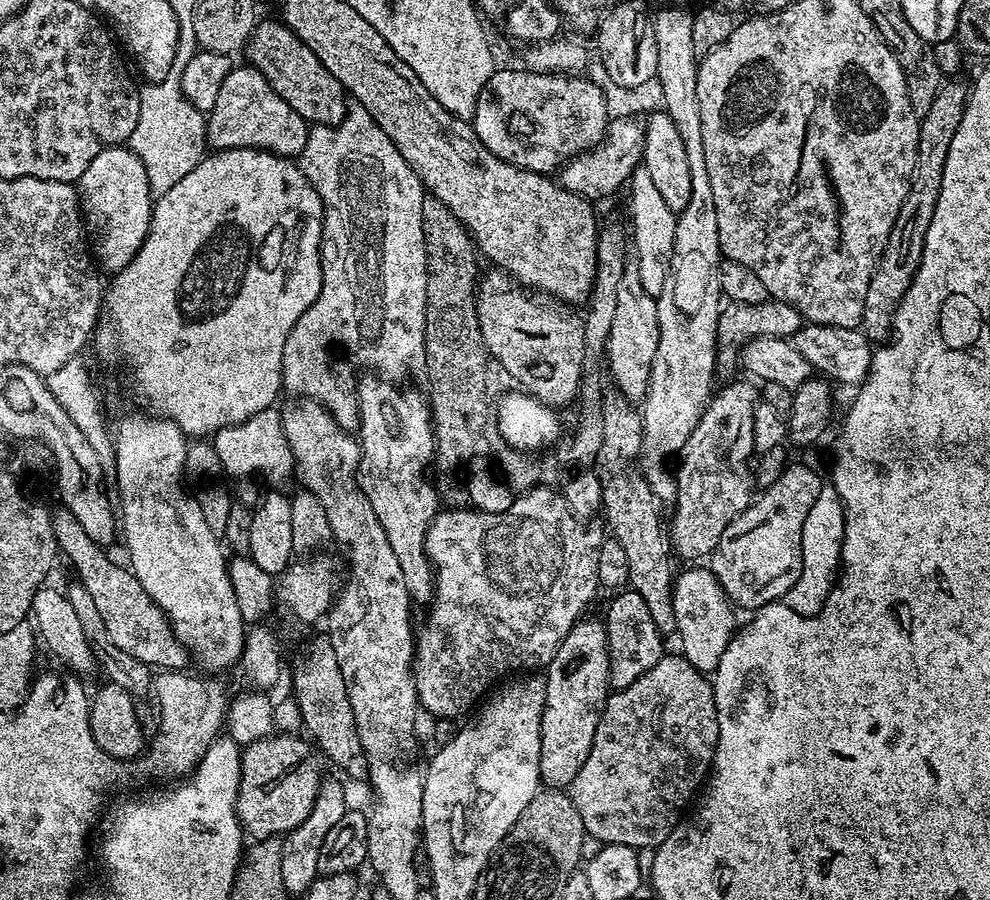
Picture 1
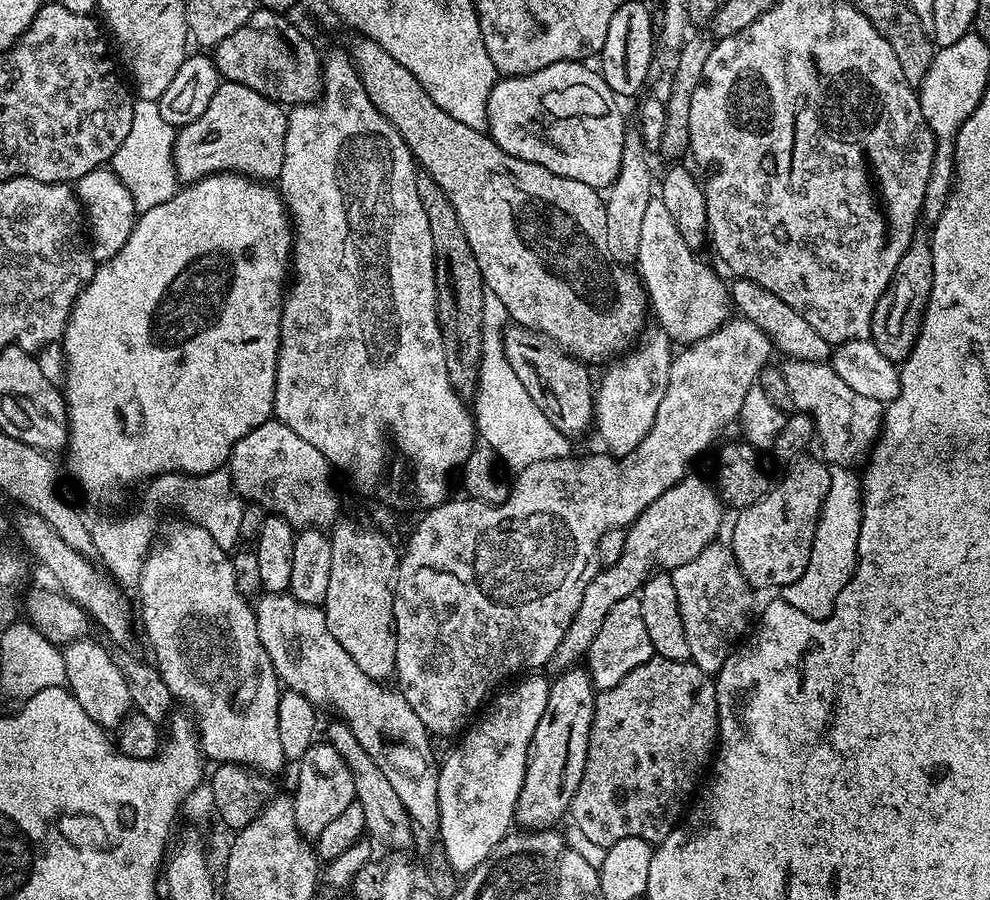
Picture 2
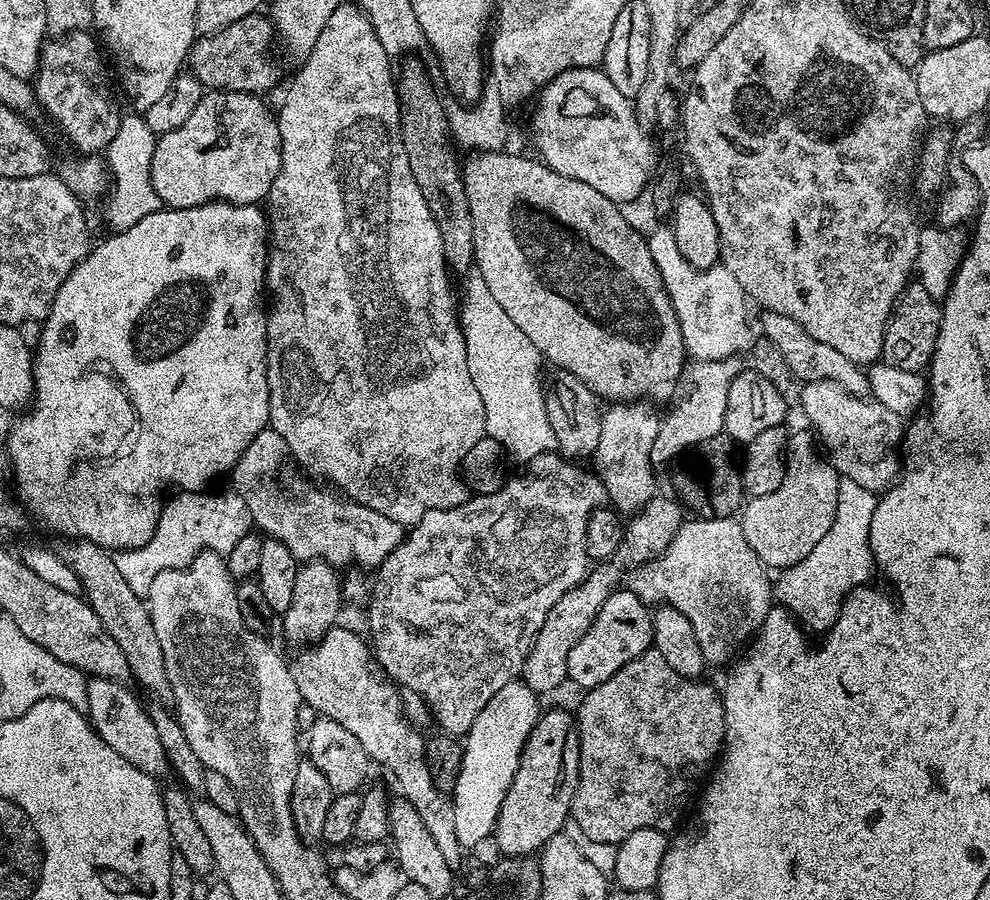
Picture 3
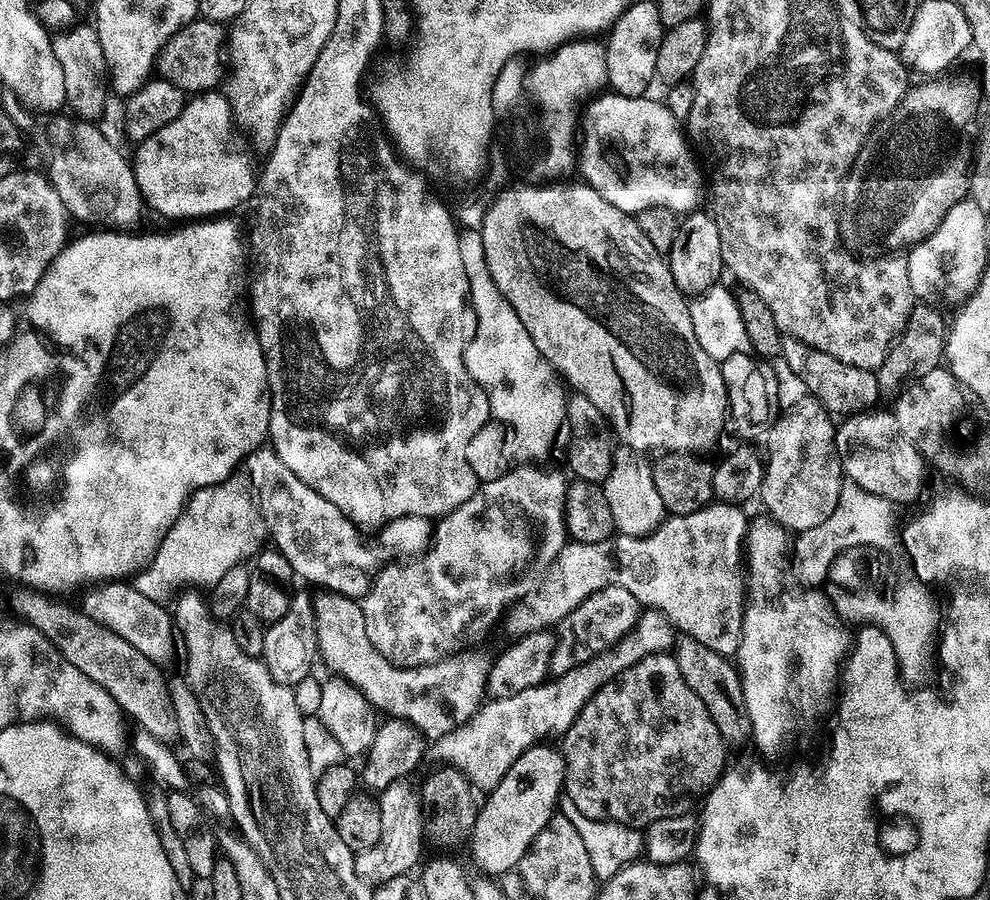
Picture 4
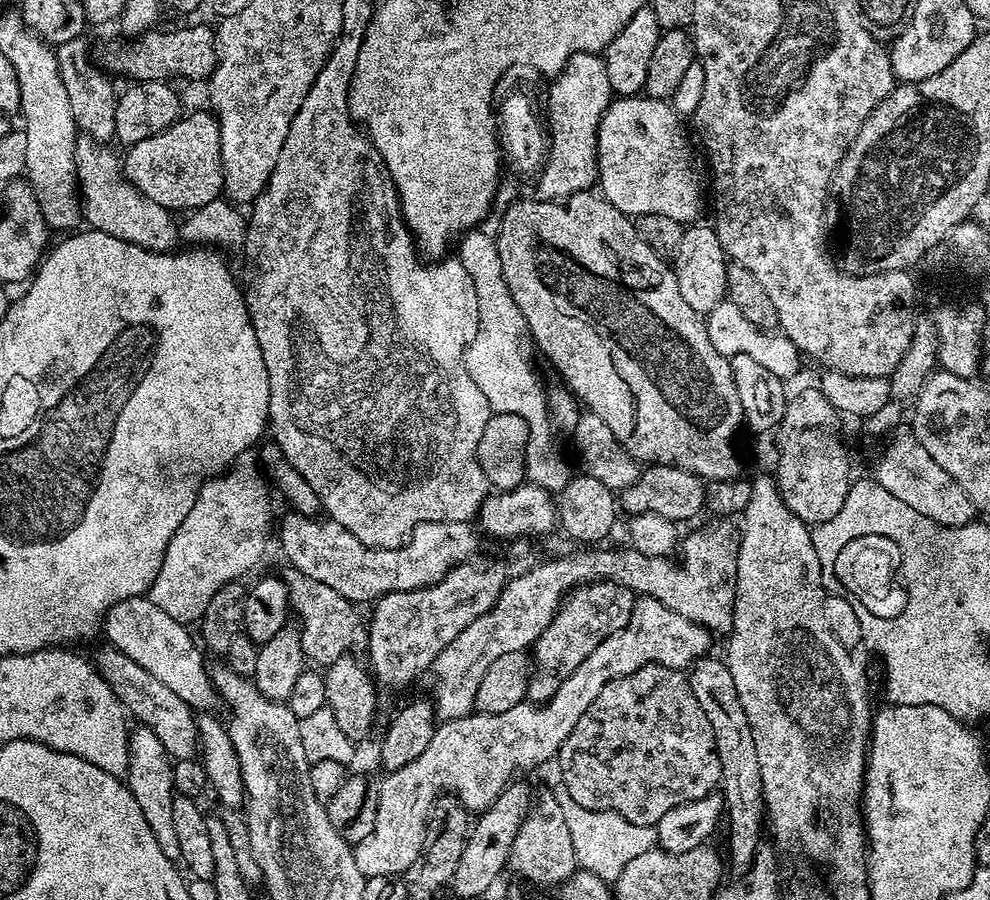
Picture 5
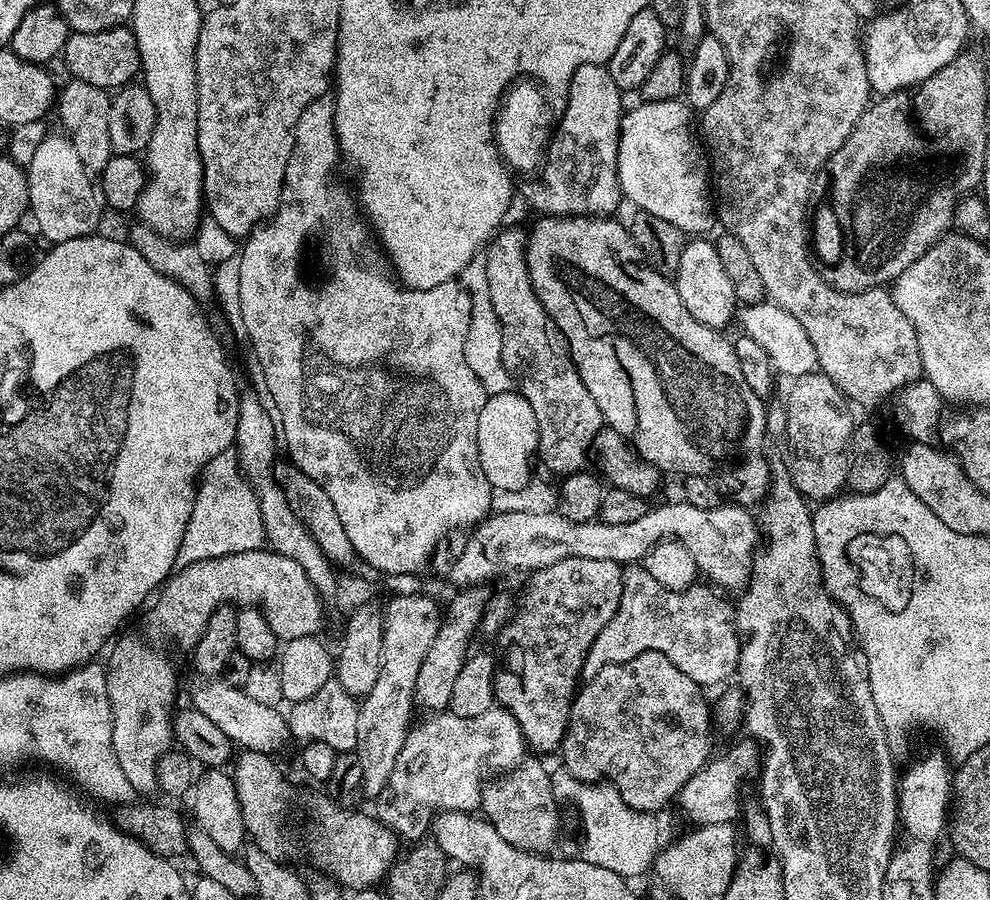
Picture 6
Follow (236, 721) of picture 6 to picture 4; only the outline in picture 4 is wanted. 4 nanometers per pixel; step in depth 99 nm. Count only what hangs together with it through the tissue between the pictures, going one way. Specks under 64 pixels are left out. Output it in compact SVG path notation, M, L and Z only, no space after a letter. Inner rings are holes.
M104 582L99 586L89 587L88 590L89 592L84 596L84 604L82 603L82 611L90 618L94 618L94 622L98 622L104 628L114 630L114 634L118 634L118 638L126 638L126 642L130 642L130 646L134 646L134 650L146 654L146 658L150 658L158 666L163 665L163 660L171 658L172 640L174 644L174 620L169 609L168 612L164 609L163 603L138 594L136 588L128 582Z

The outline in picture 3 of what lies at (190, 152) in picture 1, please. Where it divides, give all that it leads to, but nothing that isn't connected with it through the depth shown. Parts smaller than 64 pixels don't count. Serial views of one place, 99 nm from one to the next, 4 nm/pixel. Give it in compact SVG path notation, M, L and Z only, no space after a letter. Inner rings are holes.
M140 114L121 115L118 134L108 143L106 149L106 159L110 171L110 195L108 200L108 224L112 227L113 233L130 232L135 224L140 224L142 218L154 216L160 211L162 205L160 198L150 178L150 166L154 162L154 150L158 139L157 133L152 132L150 126L144 121L143 115Z

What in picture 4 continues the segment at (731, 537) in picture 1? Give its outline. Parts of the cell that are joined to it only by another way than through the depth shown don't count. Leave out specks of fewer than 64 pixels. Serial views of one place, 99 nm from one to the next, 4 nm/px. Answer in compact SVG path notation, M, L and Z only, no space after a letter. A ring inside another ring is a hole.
M821 406L814 408L796 408L793 412L785 411L766 437L766 470L765 483L762 489L762 501L769 508L771 519L781 528L792 534L805 532L808 528L822 526L834 514L838 506L838 494L844 481L844 467L840 465L840 456L836 452L837 425L827 409Z

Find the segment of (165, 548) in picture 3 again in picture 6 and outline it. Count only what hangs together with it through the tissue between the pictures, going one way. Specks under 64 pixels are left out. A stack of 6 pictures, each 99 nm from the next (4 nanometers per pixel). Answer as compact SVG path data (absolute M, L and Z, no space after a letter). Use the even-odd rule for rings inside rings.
M235 447L214 454L200 473L194 510L190 510L190 522L186 522L186 534L182 534L182 546L178 546L177 565L193 564L210 558L222 558L226 554L242 554L266 544L258 498L248 480L240 472Z

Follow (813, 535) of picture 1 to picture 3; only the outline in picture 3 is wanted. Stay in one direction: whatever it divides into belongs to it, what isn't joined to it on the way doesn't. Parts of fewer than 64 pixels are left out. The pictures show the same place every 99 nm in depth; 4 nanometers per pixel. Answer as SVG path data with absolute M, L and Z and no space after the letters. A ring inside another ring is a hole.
M841 479L834 526L826 530L822 542L818 542L818 546L814 546L814 550L810 550L810 554L806 554L802 562L783 569L777 575L780 577L775 577L775 599L809 629L827 629L834 619L834 606L843 604L845 596L849 596L855 588L865 587L871 581L868 579L874 573L874 561L868 535L876 501L877 497L870 490L858 486L858 482Z

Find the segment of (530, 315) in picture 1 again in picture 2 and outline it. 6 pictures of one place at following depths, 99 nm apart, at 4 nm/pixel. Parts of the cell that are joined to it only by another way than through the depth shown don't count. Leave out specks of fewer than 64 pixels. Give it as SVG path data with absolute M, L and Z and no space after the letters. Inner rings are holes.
M519 326L505 331L504 349L510 366L514 366L514 374L518 374L518 382L522 382L526 394L530 394L534 404L560 433L576 438L589 428L595 411L594 376L592 380L589 365L559 348L547 336Z

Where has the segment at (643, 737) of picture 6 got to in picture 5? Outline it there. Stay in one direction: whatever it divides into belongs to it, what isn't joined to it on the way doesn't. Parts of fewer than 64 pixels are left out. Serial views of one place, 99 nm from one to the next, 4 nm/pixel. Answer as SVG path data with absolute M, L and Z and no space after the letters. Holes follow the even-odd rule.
M647 664L634 674L611 680L590 702L590 710L578 718L570 738L562 742L560 764L562 786L580 806L602 812L617 812L638 826L651 828L668 810L713 793L721 783L720 759L714 746L714 730L690 690L681 669Z

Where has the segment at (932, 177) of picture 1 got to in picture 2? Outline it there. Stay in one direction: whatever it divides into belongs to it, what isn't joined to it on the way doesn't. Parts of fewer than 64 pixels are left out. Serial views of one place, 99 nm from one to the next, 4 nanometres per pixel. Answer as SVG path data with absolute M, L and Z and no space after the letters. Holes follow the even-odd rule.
M916 234L906 246L906 254L902 254L898 266L894 266L888 289L882 294L882 298L878 298L878 306L874 306L870 339L876 343L878 350L882 350L882 354L886 354L886 358L903 362L914 350L924 321L924 311L930 298L933 278L932 241L927 235Z

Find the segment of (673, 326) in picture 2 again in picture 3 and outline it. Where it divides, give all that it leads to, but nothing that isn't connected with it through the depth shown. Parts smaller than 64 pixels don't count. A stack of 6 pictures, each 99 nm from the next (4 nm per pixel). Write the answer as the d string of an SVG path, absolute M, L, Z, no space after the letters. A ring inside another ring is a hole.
M671 227L656 228L646 236L650 246L650 258L658 266L658 274L662 274L662 282L666 286L666 294L670 294L670 302L674 306L674 314L678 314L678 326L682 326L682 338L687 355L697 360L727 360L735 357L749 347L748 340L748 307L750 301L745 296L742 286L738 286L738 278L730 274L722 266L703 270L690 266L686 258L682 258L682 250L678 250L678 242L674 238Z

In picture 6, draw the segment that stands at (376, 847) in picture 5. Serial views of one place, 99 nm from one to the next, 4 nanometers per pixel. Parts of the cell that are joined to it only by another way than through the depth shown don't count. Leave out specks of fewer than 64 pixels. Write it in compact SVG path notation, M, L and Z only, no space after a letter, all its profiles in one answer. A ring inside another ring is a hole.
M643 566L625 567L622 602L618 602L614 618L594 638L583 675L589 678L598 674L604 664L630 662L630 658L638 658L647 649L666 654L686 678L698 685L720 684L731 676L733 679L740 666L742 637L736 630L733 605L727 604L719 591L708 588L693 586L687 592L666 590ZM493 706L486 714L478 714L478 718L454 716L448 710L428 718L417 728L407 729L402 750L398 750L398 758L388 775L386 788L392 793L383 797L384 805L378 811L380 823L397 837L405 836L408 842L419 837L416 808L475 813L485 783L525 763L522 730L502 707Z

